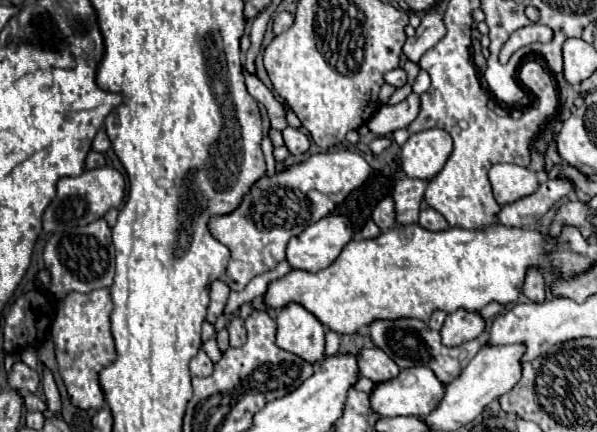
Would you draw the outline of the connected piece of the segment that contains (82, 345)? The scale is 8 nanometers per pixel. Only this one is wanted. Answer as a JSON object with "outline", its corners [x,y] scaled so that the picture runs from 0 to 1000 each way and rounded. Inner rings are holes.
{"outline":[[[162,667],[156,676],[116,676],[102,708],[95,713],[95,736],[89,745],[89,796],[99,847],[99,870],[106,875],[122,940],[139,949],[166,949],[176,940],[176,912],[166,889],[166,861],[193,838],[193,792],[186,778],[183,727],[189,718],[183,667]]]}

